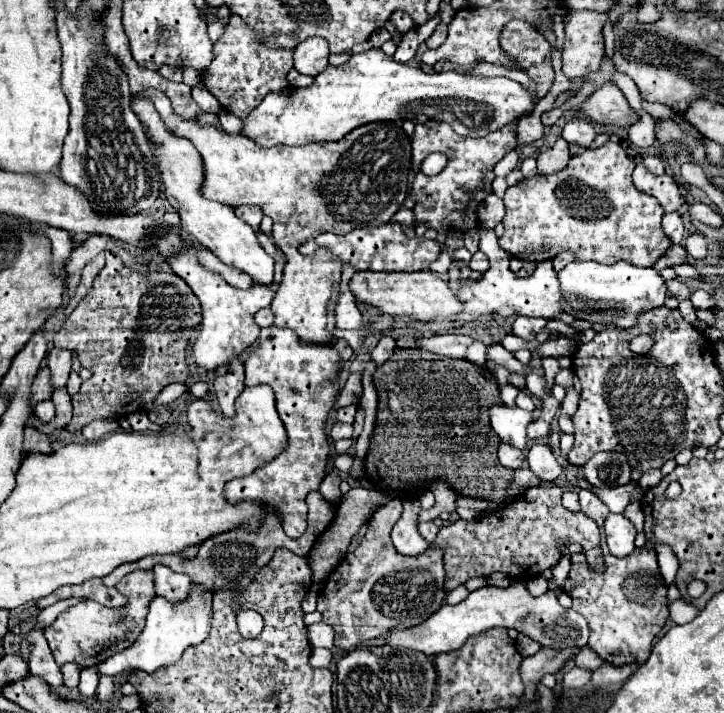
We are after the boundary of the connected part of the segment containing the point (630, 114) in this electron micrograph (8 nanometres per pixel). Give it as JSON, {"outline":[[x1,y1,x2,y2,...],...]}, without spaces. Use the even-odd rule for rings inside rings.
{"outline":[[604,84,600,90,588,96,580,114,598,124,632,126,638,122,638,114,628,106,628,100,614,84]]}

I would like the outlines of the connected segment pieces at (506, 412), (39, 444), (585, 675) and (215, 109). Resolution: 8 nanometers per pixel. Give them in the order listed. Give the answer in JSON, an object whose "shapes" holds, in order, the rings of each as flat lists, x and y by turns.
{"shapes":[[[494,404,490,408,490,426,494,432,504,440,510,442,516,448,524,448,528,442,526,426,532,422,532,414,518,408,518,406,506,406,506,404]],[[26,426,26,430,24,430,24,454,28,454,28,452,42,452,42,454,52,452,48,436,42,434,34,426]],[[572,668,572,670,564,676,562,684,564,684,566,688,582,688,582,686,586,686,586,684,590,682,590,676,592,676,592,672,586,670,586,668]],[[199,82,195,87,192,88,192,97,194,101,206,112,218,114,221,110,221,106,214,98,214,96,208,92,204,86,204,82]]]}

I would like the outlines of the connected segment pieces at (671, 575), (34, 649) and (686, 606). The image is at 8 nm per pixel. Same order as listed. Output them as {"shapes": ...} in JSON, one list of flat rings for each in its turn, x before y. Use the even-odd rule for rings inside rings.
{"shapes":[[[658,544,656,546,656,552,658,552,658,564,660,564,660,574,664,578,666,584,672,584,674,578,676,578,676,572,678,572,678,558,676,554,664,546,664,544]],[[32,628,28,634,28,642,30,642,30,660,28,660,30,674,44,678,54,690,58,690,62,686,62,672,52,658,42,628]],[[676,600,670,604,670,618,676,622,676,624,688,624,690,620,694,620,696,616,700,614,700,610,690,604,690,602,684,602,684,600]]]}

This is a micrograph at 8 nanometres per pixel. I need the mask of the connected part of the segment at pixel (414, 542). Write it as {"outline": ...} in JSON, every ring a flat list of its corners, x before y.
{"outline":[[404,500,404,510,400,520,394,524,392,530,392,542,396,550,404,556,418,556,428,548,428,542,418,532,418,514,420,514,420,502]]}

